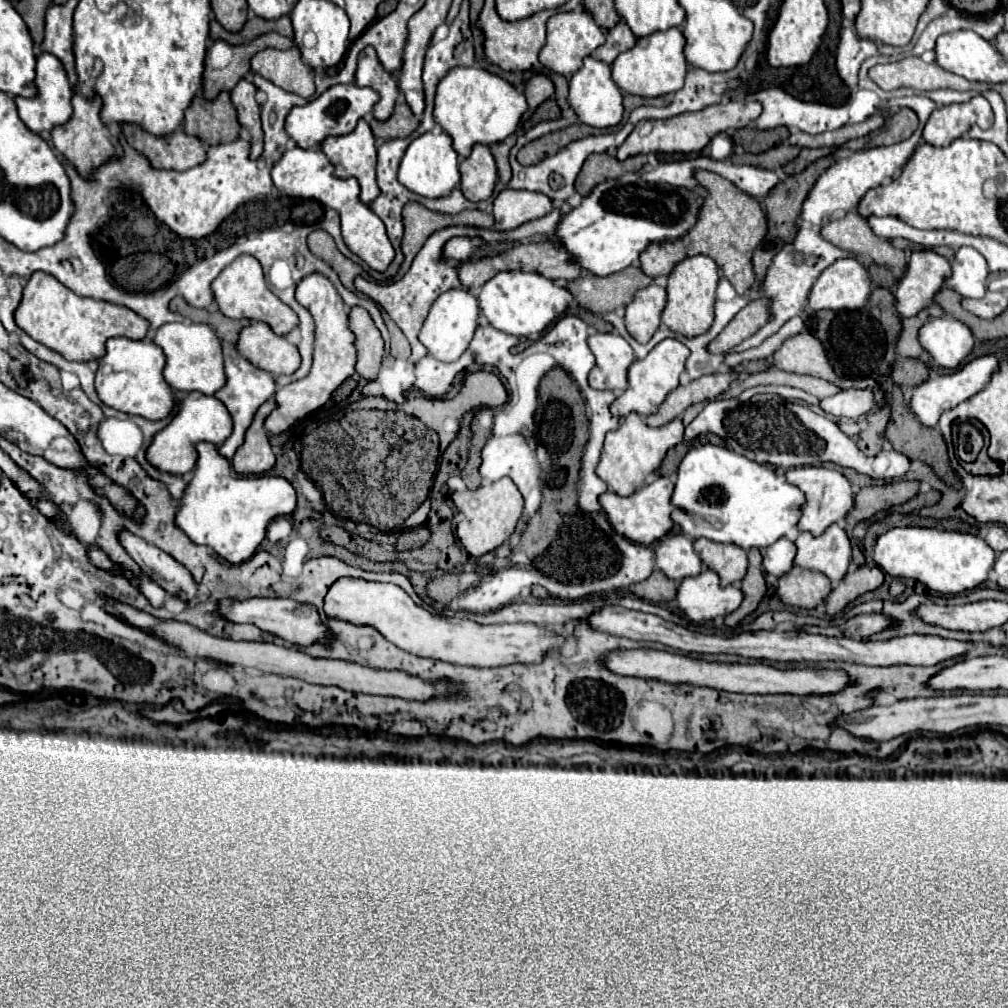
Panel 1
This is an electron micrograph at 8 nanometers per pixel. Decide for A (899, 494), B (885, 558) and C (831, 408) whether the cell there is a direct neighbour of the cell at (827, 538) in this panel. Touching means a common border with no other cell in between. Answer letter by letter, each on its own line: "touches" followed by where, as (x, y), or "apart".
A: touches (845, 529)
B: apart
C: apart

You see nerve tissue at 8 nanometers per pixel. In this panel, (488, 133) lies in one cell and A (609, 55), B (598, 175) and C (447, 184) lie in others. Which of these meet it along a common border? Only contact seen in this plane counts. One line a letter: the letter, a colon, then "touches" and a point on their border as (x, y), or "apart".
A: apart
B: apart
C: touches (452, 141)

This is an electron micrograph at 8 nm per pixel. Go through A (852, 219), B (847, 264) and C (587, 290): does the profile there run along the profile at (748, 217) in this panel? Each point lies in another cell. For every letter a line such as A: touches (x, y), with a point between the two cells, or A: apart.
A: apart
B: apart
C: touches (644, 272)

